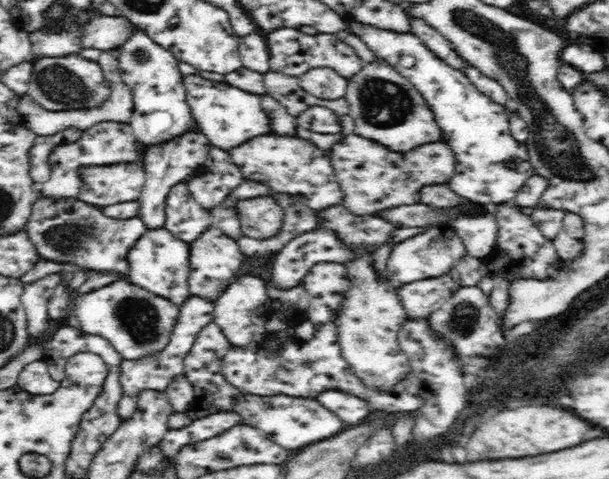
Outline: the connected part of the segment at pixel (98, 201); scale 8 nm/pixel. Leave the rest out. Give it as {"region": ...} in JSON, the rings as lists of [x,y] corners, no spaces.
{"region":[[[120,163],[114,166],[82,166],[82,188],[76,198],[102,207],[137,201],[145,184],[143,165]]]}

